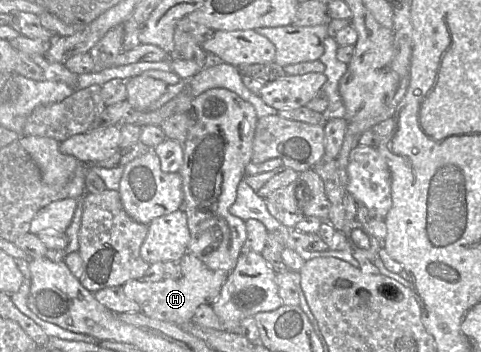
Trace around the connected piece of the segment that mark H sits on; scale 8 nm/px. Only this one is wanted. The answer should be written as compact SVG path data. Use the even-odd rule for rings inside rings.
M187 252L180 260L181 276L177 279L164 278L158 282L142 279L128 280L122 285L125 295L140 306L144 315L178 326L185 326L193 319L200 305L212 305L219 297L229 273L209 269L195 255Z

